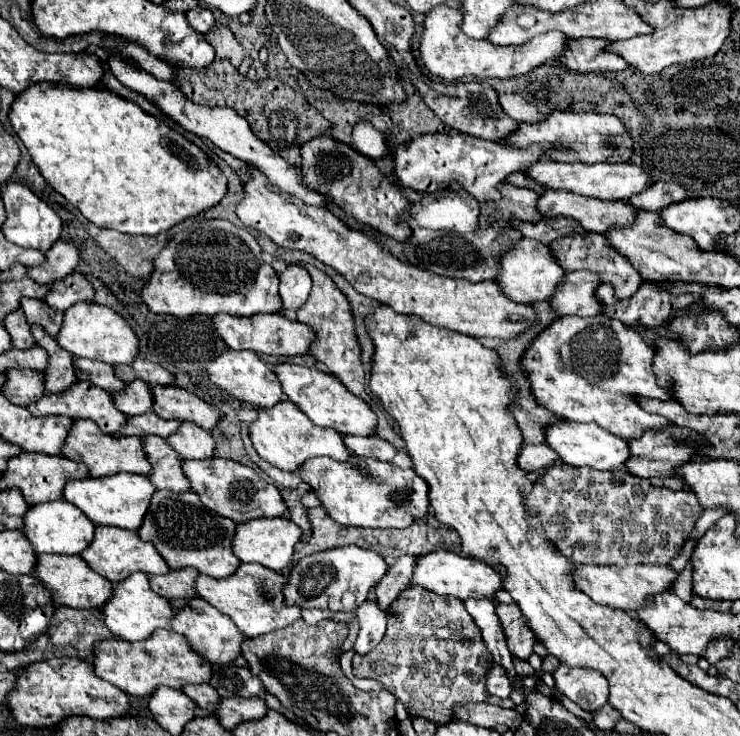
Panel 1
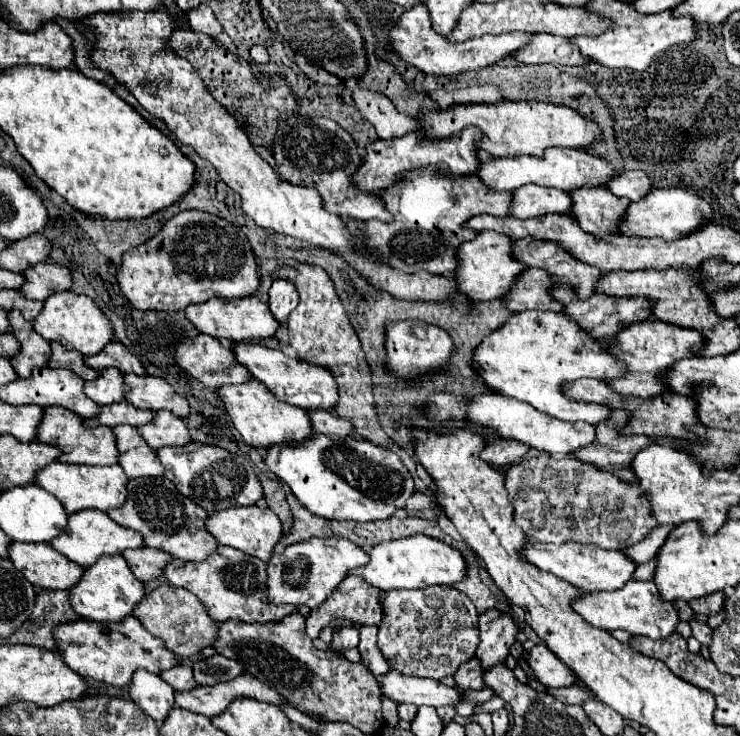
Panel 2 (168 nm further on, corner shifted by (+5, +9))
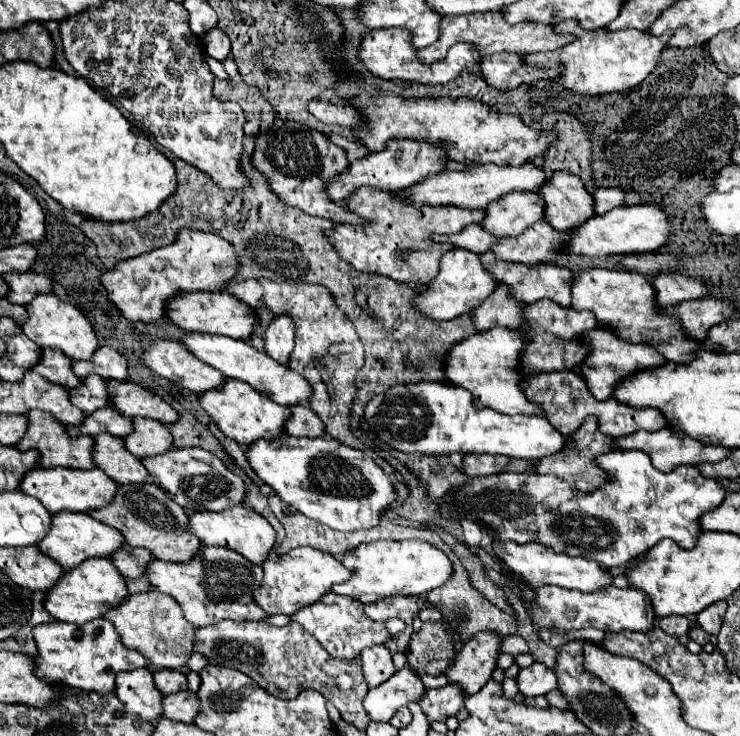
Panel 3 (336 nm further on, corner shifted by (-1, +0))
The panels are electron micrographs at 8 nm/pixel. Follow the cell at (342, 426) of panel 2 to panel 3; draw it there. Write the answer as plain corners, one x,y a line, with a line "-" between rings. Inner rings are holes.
299,405
299,407
291,407
291,419
287,421
285,427
287,435
293,437
325,437
323,431
323,421
311,411
309,405

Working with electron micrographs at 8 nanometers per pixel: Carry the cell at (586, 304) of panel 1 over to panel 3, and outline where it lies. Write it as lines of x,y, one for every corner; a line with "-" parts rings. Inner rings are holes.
499,285
489,299
485,299
475,311
471,311
471,317
479,331
487,331
497,325
517,329
519,325
523,325
523,307
525,303
511,299
511,295
507,295
507,287

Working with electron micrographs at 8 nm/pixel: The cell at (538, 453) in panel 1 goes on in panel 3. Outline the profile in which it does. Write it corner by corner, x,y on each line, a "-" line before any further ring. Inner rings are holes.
467,455
463,461
463,471
471,477
487,477
503,473
511,459
499,455

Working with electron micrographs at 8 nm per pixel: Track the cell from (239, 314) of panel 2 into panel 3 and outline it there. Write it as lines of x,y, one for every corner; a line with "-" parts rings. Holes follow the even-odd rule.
195,291
195,293
183,293
177,295
167,303
167,317
187,333
215,333
215,335
227,335
235,337
239,341
249,341
255,325
259,325
259,317
253,307
237,299
235,295
227,291
209,293
209,291

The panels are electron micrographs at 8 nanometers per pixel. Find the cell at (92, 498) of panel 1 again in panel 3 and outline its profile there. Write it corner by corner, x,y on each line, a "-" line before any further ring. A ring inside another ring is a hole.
35,469
27,473
21,481
21,491
37,497
49,513
59,513
59,511
75,511
75,513
87,513
91,509
101,509
107,507
115,495
117,495
119,485
107,477
105,471
91,469
91,471
79,471
79,469

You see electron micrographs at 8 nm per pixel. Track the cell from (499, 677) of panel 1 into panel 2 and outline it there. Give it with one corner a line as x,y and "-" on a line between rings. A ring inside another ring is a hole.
471,658
469,662
463,662
457,672
453,674
457,692
463,696
467,690
481,690
483,688
483,670
477,658

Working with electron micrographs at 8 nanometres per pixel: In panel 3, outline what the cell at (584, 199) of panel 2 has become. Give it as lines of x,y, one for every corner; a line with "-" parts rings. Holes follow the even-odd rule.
555,171
549,183
539,189
545,199
545,219
557,231
571,231
595,213
595,199
587,193
583,181
571,173

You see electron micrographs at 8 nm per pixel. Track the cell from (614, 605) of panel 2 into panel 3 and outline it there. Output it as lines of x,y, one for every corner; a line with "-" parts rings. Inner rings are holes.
539,585
533,589
535,589
535,601
527,607
527,611
531,615
531,621
543,629
571,631
571,629
595,627
605,633
617,633
617,631
647,633
655,627
657,621
657,615
651,603
647,601
647,593
639,589
617,589
613,585
609,585
605,591
599,593
581,593
555,585

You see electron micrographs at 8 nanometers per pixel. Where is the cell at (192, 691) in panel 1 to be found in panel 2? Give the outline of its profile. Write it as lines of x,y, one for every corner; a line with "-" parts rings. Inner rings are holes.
179,664
179,666
173,666
169,670
163,670
159,676
169,686
173,686
173,690
189,690
189,688
197,686
197,682
193,678
193,672
191,672
191,666
185,666
185,664

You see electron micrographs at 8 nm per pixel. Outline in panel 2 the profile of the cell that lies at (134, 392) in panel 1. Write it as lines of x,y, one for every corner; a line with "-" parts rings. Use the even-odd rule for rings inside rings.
113,368
103,370
99,378
95,378
93,382
85,382
83,392
87,398
97,402
99,406
107,406
107,404
123,400
125,384
121,382
121,372

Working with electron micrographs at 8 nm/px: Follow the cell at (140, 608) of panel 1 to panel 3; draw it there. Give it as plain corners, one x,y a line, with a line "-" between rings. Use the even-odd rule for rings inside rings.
87,559
85,563
81,563
79,567
67,571
63,575
63,579
57,581
57,585
53,589
49,589
47,593
47,601
45,601
45,609
55,615
55,619
59,621
67,621
67,623
87,623
91,619
103,619
103,615
111,609
111,607
119,607
119,603
123,603
123,599
127,597
127,585
125,585
125,577
119,575
119,569
111,563
111,559

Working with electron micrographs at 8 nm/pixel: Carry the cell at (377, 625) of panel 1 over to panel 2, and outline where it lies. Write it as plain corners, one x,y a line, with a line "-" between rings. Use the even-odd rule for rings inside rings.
363,626
363,628
359,628
359,632
361,632
361,640
359,640
357,650
361,654
361,660
365,662
365,666
375,676
385,674
389,670
389,664
377,646
377,628
375,626

